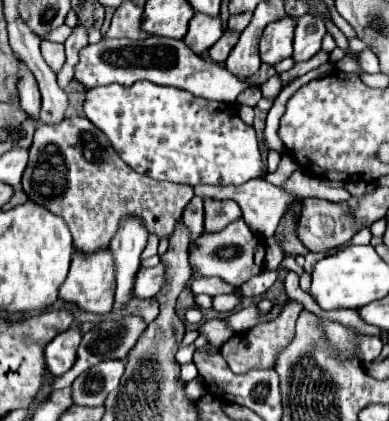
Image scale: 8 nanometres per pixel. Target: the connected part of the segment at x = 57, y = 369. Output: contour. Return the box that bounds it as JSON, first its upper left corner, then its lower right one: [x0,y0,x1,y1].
[45,324,81,376]

